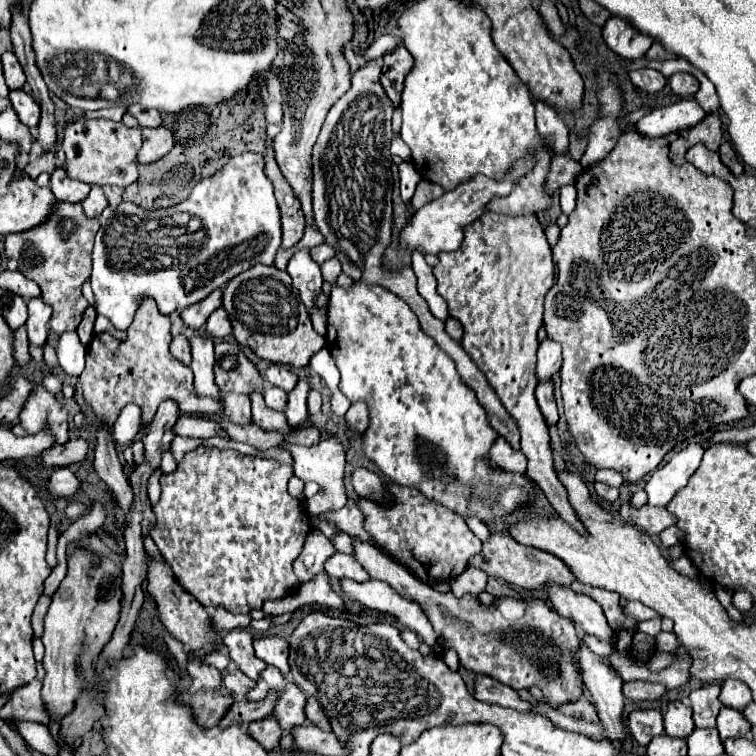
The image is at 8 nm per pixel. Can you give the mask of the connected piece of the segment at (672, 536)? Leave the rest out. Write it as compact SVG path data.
M676 526L666 528L664 532L660 532L658 538L660 538L660 542L662 542L662 548L670 548L670 546L674 546L674 544L680 542L680 530L678 530Z

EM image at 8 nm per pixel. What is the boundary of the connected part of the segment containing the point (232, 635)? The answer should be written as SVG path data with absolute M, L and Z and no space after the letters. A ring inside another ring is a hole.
M230 630L224 638L224 644L230 650L230 658L236 662L236 666L250 676L252 680L258 680L260 672L268 666L264 664L264 660L260 660L258 656L254 656L254 648L252 648L252 634L248 630Z

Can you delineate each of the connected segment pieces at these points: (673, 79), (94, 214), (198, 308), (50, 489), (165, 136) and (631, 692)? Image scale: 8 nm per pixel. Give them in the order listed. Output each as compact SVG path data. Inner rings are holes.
M676 72L668 78L670 86L672 86L672 92L678 94L678 96L684 96L684 98L690 98L698 92L700 88L700 82L692 76L692 74L686 74L686 72Z
M92 186L92 190L86 196L86 200L82 200L82 206L84 206L84 212L86 212L88 218L98 218L104 212L104 208L108 206L108 200L106 200L102 188Z
M216 290L216 292L212 292L210 296L206 296L200 304L188 306L180 316L182 316L182 320L184 320L184 324L186 324L188 328L198 330L198 328L202 328L202 326L206 324L208 316L210 316L210 314L214 312L214 308L220 306L220 304L222 304L222 290Z
M56 468L48 478L44 492L48 498L58 498L58 496L72 496L74 488L82 488L82 482L76 478L76 474L70 468Z
M164 126L142 128L142 148L138 150L136 158L140 164L150 164L166 156L172 150L172 146L174 146L172 134Z
M634 680L624 684L624 696L630 698L632 702L642 702L642 700L658 700L664 694L664 686L662 684L654 684L654 682L642 682L642 680Z

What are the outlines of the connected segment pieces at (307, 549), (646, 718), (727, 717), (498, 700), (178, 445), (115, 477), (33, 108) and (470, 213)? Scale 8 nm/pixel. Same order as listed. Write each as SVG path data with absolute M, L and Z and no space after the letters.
M312 530L304 542L300 556L292 562L294 574L300 578L300 584L306 584L318 572L324 572L322 566L326 558L330 558L334 552L336 548L332 546L332 542L320 530Z
M636 708L628 714L628 728L636 742L646 746L654 736L664 732L662 714L658 708Z
M722 708L718 714L718 732L720 738L746 738L750 734L750 724L742 716L740 710L734 708Z
M476 676L476 692L474 696L478 700L498 704L504 708L512 708L518 712L532 712L532 704L528 700L522 700L514 688L490 678L490 676Z
M176 436L176 438L172 440L172 444L170 444L170 450L172 450L174 460L178 462L180 458L184 458L184 454L186 454L188 450L194 450L194 448L206 446L206 444L208 444L208 440L196 440L196 438L186 438L186 436Z
M106 428L98 430L98 442L96 442L96 456L94 456L94 470L100 476L100 480L114 492L114 496L118 498L120 508L130 514L130 508L134 504L134 490L124 474L124 468L116 456L114 450L114 440L110 436L110 432Z
M12 90L8 98L10 98L10 102L12 102L20 122L24 122L30 130L36 130L38 120L40 120L40 106L38 106L38 102L30 94L26 94L24 90Z
M530 156L516 162L516 168L512 170L512 176L508 176L508 180L494 182L494 180L488 180L486 176L474 176L466 184L460 184L460 188L454 188L452 192L444 192L440 198L428 202L420 210L416 210L414 216L402 228L402 232L400 232L400 250L408 250L408 252L418 250L424 256L426 254L440 254L440 252L458 250L460 244L462 244L462 228L468 226L472 220L476 220L480 214L484 214L486 202L494 194L506 196L512 190L512 184L524 172L528 172L528 168L532 168L532 158Z

